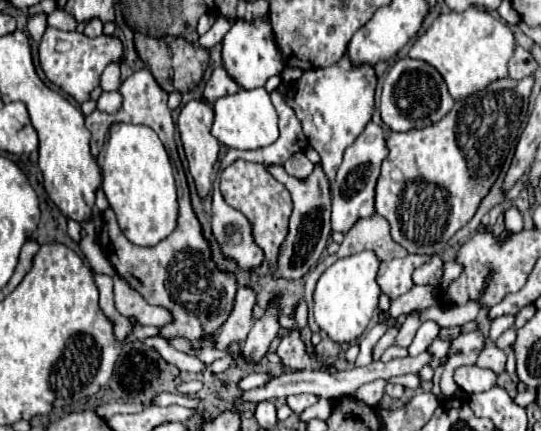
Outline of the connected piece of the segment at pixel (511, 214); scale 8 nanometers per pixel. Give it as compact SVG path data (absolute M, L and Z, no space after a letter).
M510 207L506 213L504 213L504 229L502 229L502 235L500 235L500 243L504 241L504 239L508 239L510 235L514 235L514 233L518 233L522 229L522 215L520 215L520 211L516 209L516 207Z

